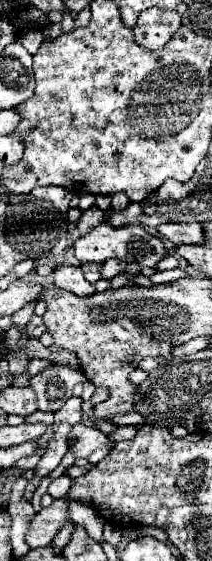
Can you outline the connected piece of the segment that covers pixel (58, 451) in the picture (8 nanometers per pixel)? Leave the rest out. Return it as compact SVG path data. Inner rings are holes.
M62 422L62 424L56 426L54 436L50 438L44 456L40 458L38 466L34 468L34 478L26 484L24 500L30 502L30 498L32 498L34 490L36 490L36 486L40 486L40 480L42 480L44 476L48 476L48 474L62 462L62 458L64 458L64 454L66 454L66 440L68 440L68 432L70 432L70 428L72 428L72 426L70 426L68 422Z

